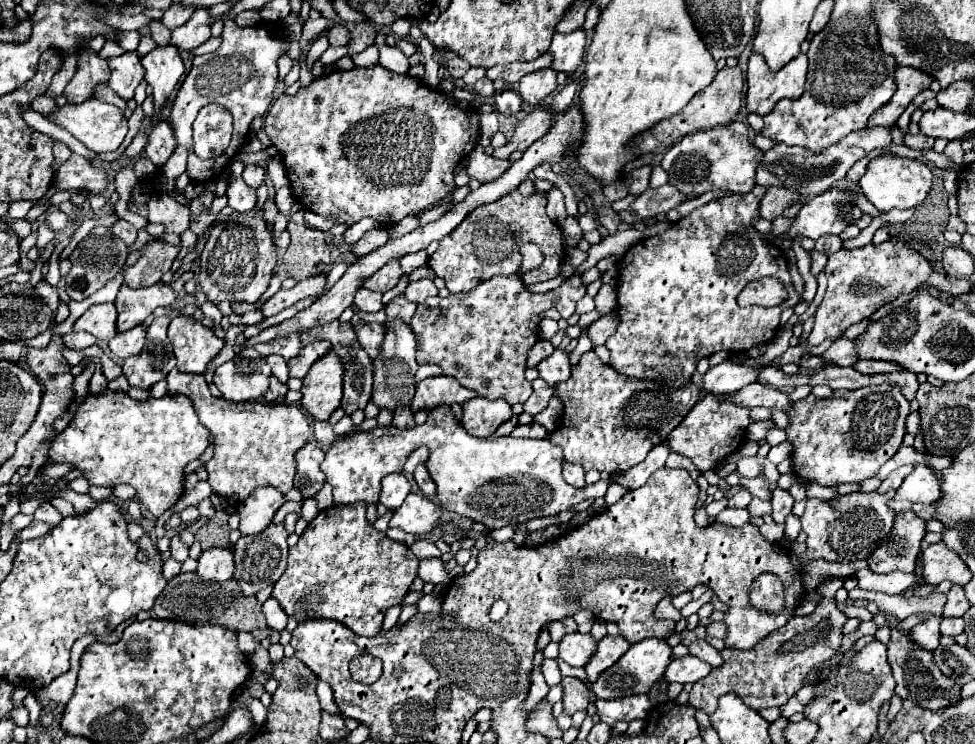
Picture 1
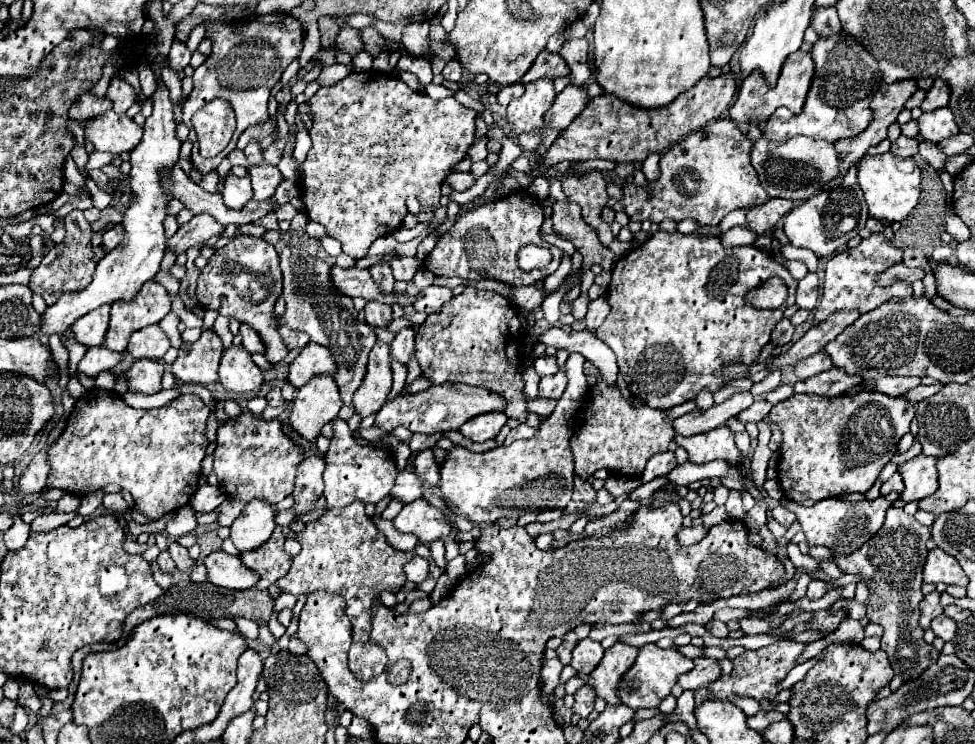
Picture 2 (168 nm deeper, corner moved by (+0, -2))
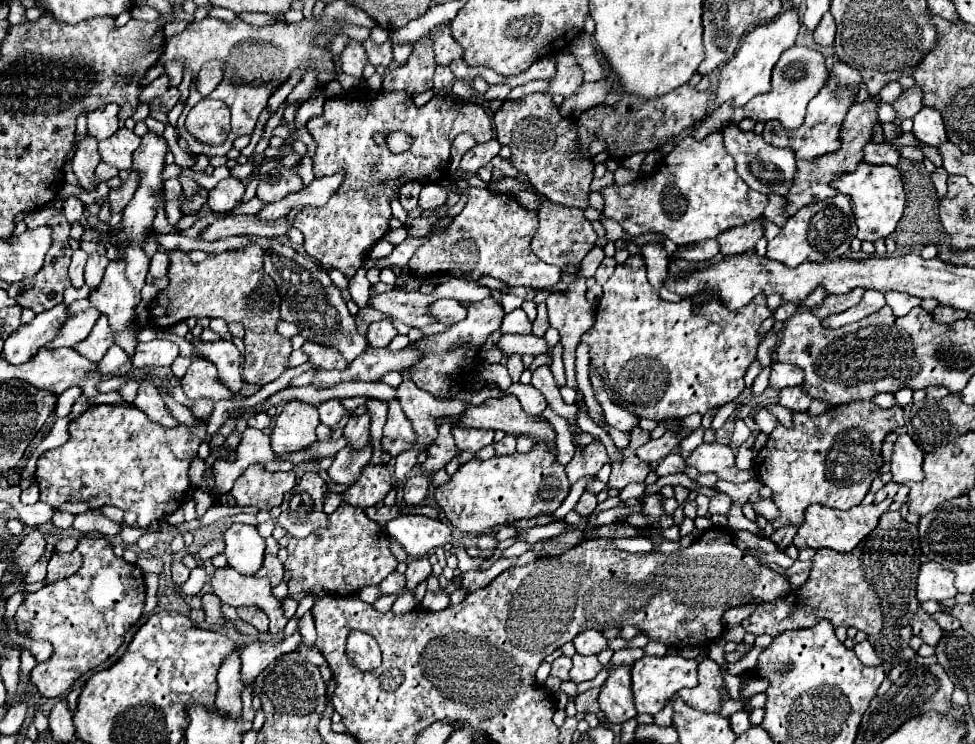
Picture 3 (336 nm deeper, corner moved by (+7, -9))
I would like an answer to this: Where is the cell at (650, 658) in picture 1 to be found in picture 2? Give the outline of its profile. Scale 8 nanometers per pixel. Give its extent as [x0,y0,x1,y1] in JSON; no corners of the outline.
[619,644,693,710]

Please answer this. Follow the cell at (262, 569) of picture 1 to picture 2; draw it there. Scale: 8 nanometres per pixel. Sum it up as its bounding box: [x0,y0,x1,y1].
[241,526,291,590]

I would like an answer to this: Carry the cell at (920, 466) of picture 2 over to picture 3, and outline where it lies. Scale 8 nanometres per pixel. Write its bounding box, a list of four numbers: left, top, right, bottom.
[892,435,922,483]

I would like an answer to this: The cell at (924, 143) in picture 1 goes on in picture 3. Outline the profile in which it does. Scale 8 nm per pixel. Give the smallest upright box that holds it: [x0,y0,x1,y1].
[864,143,900,167]

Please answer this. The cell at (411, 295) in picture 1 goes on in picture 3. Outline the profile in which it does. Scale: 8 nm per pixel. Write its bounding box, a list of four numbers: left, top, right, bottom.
[428,299,466,325]

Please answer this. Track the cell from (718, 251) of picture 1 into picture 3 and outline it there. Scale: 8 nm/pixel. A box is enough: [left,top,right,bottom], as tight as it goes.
[582,255,772,421]

